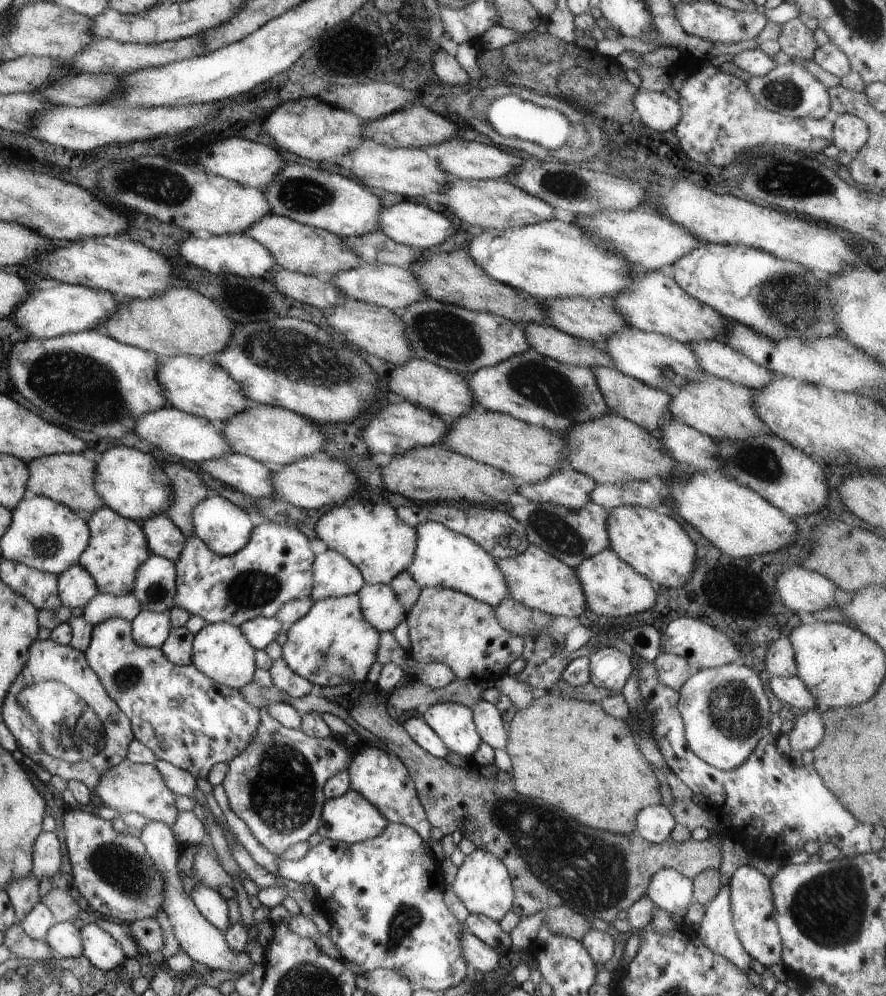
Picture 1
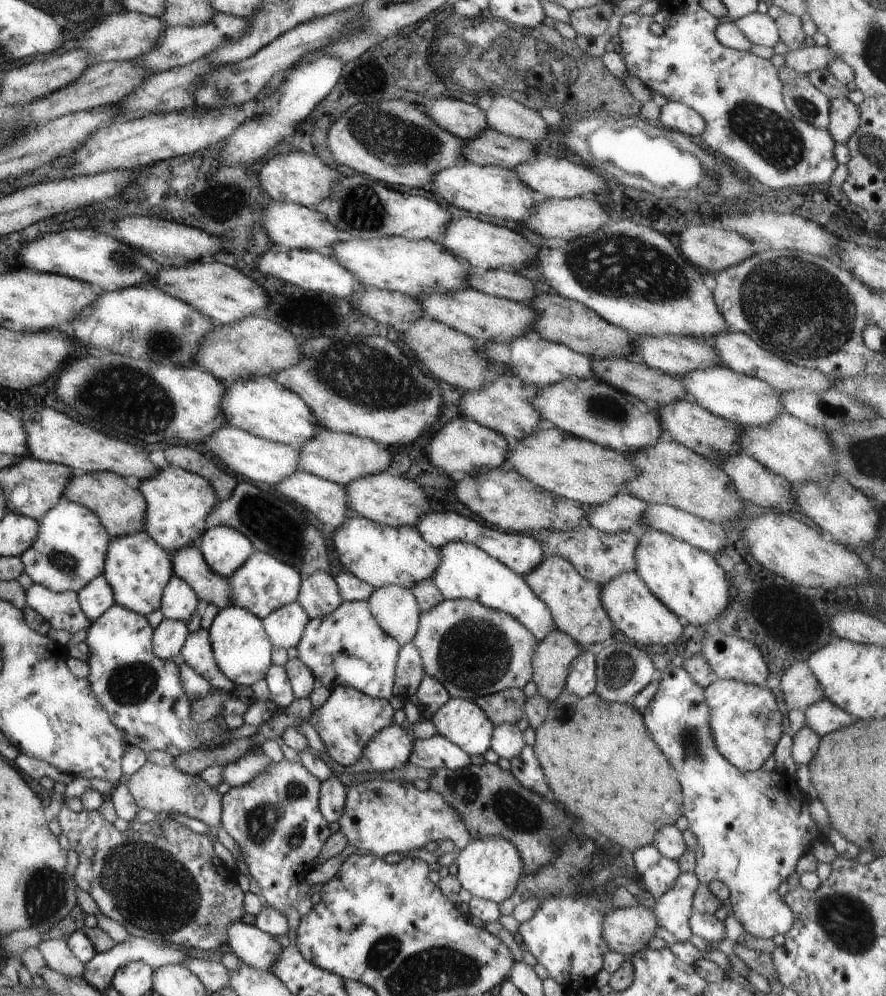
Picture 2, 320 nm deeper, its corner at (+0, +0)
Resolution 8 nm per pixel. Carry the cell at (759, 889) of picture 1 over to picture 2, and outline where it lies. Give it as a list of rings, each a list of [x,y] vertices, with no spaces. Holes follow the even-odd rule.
[[[670,665],[656,676],[658,688],[650,704],[642,711],[643,719],[654,742],[666,755],[680,783],[683,803],[682,814],[698,843],[693,850],[696,857],[696,878],[701,884],[720,881],[729,888],[732,912],[742,922],[745,933],[758,938],[772,938],[786,934],[794,924],[790,907],[778,895],[778,886],[785,882],[796,868],[798,860],[806,853],[806,845],[824,838],[836,849],[838,857],[854,859],[860,852],[858,846],[844,840],[834,828],[820,828],[808,812],[808,798],[787,774],[774,771],[743,771],[730,764],[716,748],[711,730],[711,708],[707,703],[704,688],[684,668]]]

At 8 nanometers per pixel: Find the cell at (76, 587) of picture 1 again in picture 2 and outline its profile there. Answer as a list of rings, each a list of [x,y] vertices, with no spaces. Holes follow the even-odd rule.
[[[103,574],[92,579],[77,592],[77,595],[80,597],[85,615],[91,621],[98,620],[112,605],[116,604],[112,587]]]

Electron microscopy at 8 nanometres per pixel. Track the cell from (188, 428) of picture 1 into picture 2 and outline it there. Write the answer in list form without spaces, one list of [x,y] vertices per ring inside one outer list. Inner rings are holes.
[[[222,425],[203,441],[236,476],[246,476],[252,482],[268,482],[275,486],[295,473],[299,463],[299,450],[284,443],[263,439],[238,427]]]

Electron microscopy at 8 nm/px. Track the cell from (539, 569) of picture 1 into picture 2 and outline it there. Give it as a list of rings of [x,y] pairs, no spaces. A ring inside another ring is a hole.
[[[545,555],[541,563],[524,578],[534,594],[551,610],[556,628],[582,647],[613,638],[618,631],[604,610],[600,598],[601,586],[583,577],[577,567],[564,557]]]

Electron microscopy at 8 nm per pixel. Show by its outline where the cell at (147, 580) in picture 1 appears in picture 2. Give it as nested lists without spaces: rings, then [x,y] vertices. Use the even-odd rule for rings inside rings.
[[[174,575],[165,586],[160,610],[166,619],[186,623],[197,612],[201,602],[195,590],[185,580]]]

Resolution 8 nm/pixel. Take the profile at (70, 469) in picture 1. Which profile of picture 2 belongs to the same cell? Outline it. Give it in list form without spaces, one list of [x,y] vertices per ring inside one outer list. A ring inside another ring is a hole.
[[[108,471],[75,473],[70,479],[69,487],[65,488],[64,497],[73,503],[85,505],[86,508],[97,513],[113,539],[145,530],[148,501],[134,482],[118,473],[109,473]]]

